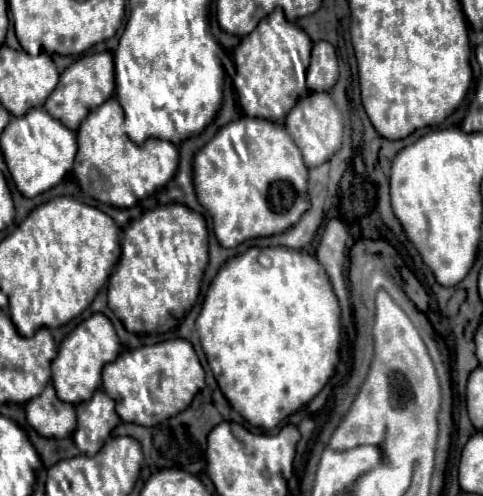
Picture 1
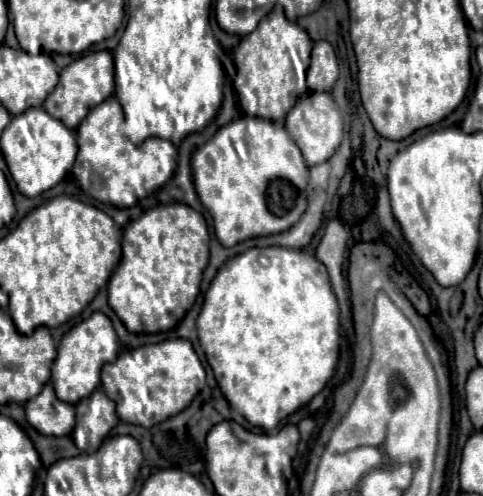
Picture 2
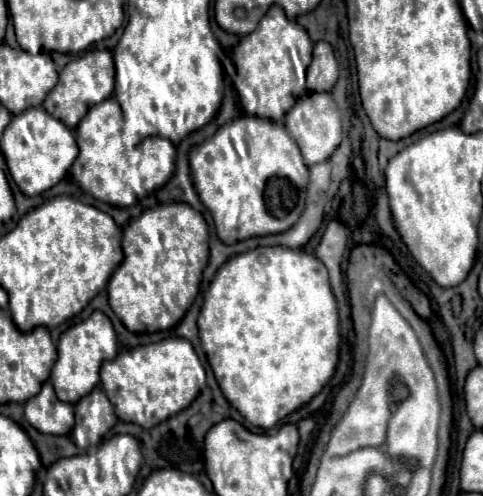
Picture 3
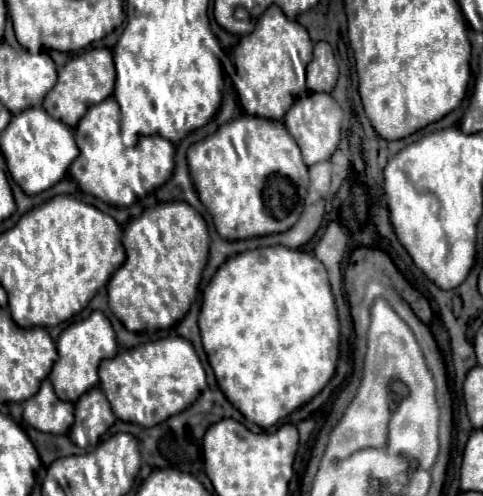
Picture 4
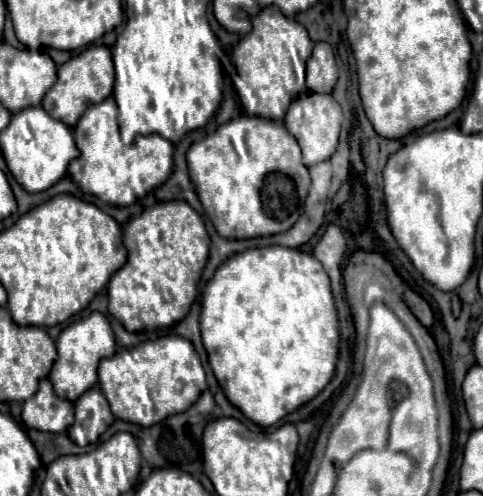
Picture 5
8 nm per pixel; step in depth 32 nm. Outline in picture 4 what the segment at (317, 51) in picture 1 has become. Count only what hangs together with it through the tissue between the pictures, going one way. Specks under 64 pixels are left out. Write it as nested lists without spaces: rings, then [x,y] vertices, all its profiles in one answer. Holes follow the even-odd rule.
[[[328,42],[314,44],[314,58],[306,68],[306,86],[312,92],[332,92],[338,80],[338,66]]]

